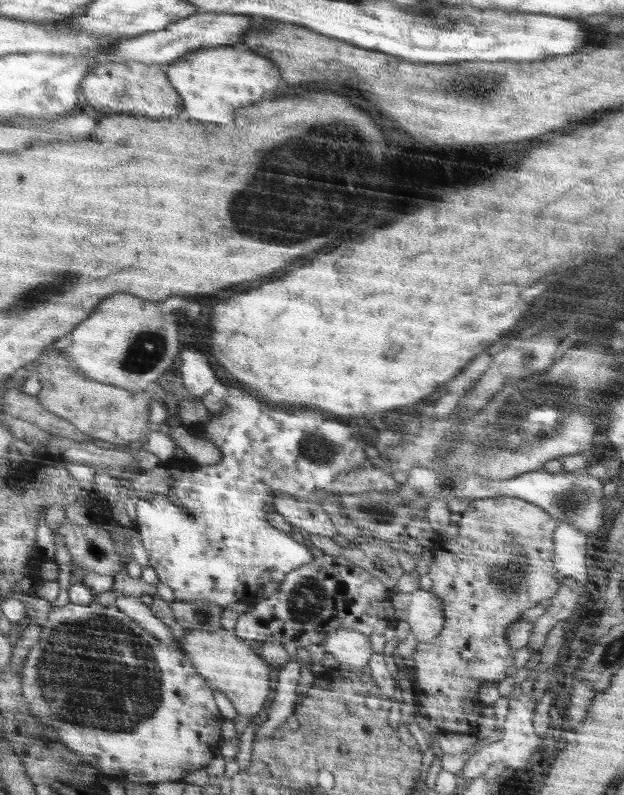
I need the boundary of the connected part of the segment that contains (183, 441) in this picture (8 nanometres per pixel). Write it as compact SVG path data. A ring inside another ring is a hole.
M176 427L169 430L168 434L177 446L185 450L193 463L203 466L216 464L222 457L222 452L213 442L204 438L196 438L188 433L186 427Z

